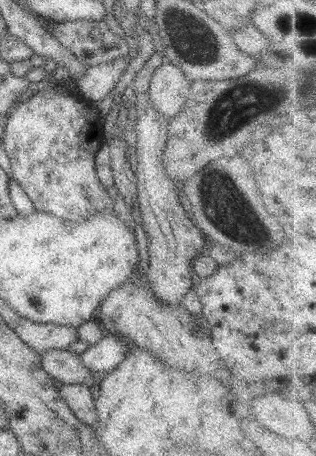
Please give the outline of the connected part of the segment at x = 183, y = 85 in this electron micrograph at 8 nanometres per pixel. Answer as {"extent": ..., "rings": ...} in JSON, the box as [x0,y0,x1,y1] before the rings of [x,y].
{"extent":[148,63,190,119],"rings":[[[161,63],[148,83],[149,99],[155,111],[167,119],[176,117],[185,103],[190,83],[177,65]]]}

